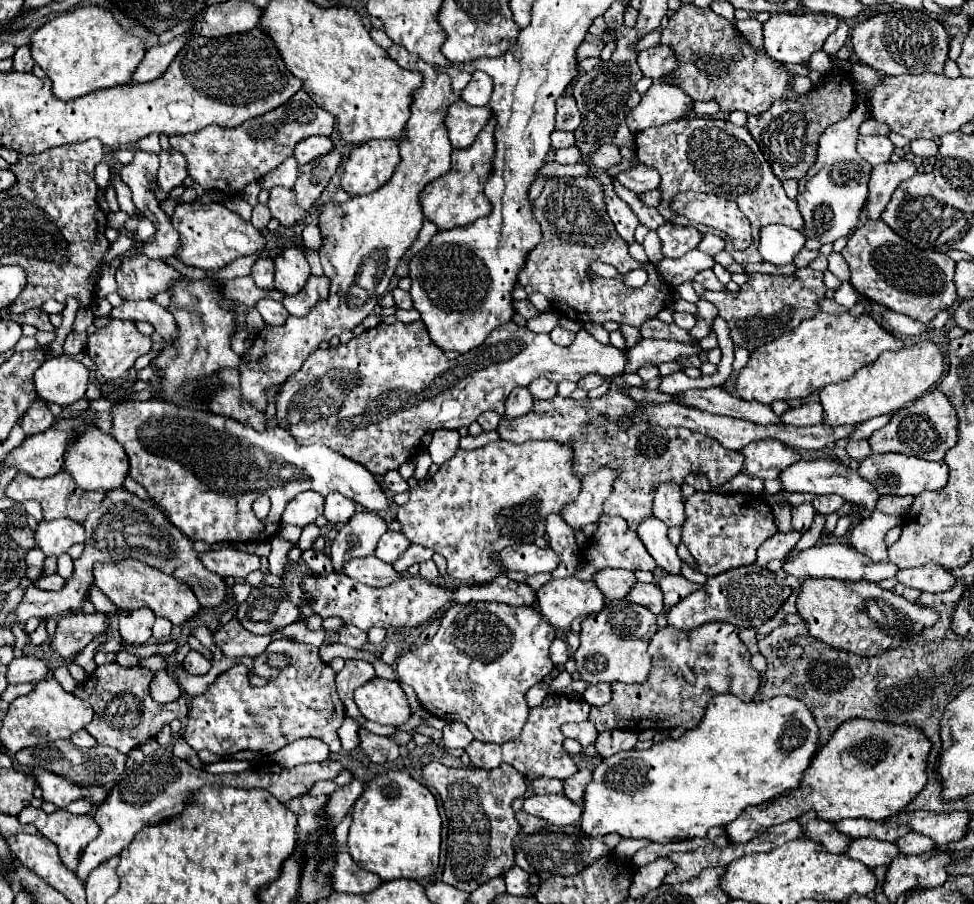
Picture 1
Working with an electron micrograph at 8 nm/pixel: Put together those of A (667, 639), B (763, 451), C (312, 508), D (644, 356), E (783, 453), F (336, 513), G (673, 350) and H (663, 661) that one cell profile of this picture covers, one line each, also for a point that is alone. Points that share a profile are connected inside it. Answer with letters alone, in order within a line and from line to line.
A H
B E
C
D G
F

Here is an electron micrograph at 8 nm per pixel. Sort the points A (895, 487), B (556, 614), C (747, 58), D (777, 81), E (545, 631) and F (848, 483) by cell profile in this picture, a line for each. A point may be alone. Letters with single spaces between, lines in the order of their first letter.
A
B
C D
E
F

